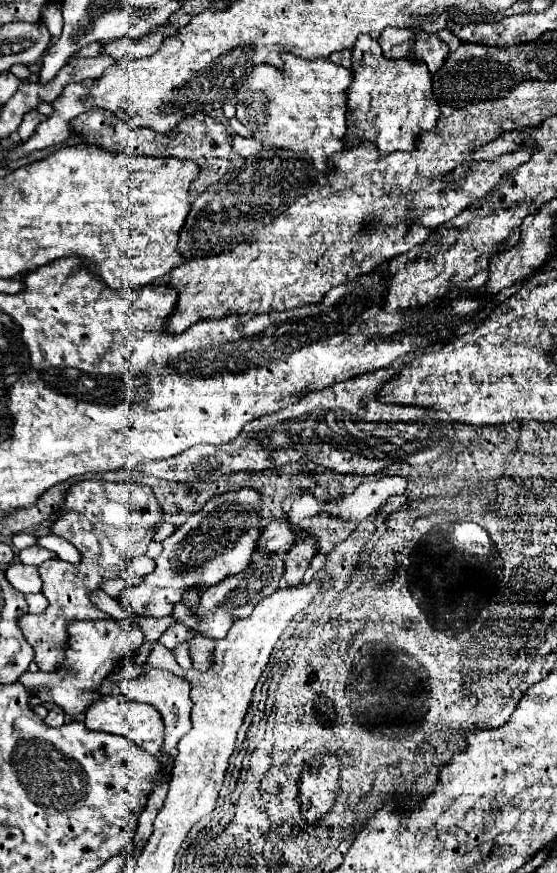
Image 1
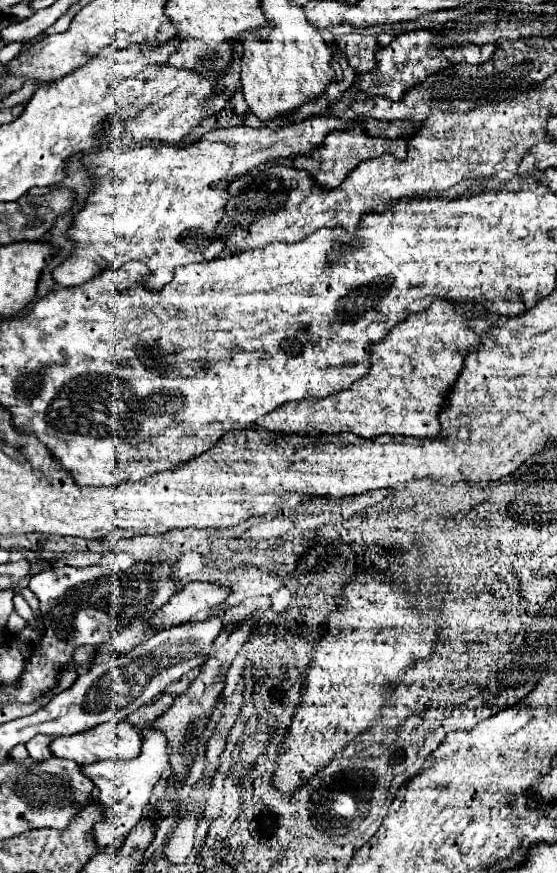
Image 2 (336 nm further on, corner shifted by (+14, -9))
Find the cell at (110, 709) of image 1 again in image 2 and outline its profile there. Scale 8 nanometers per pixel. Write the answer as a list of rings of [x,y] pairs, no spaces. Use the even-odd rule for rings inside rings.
[[[104,722],[102,726],[94,726],[92,730],[84,730],[80,734],[72,734],[72,736],[60,736],[54,738],[50,744],[50,750],[54,756],[58,758],[66,758],[66,760],[74,760],[82,766],[100,762],[100,760],[128,760],[128,758],[136,758],[140,754],[142,748],[142,736],[140,730],[136,726],[132,726],[130,722]]]

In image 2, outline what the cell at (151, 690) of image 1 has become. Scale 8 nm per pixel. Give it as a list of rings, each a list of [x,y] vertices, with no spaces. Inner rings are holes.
[[[146,724],[142,726],[142,736],[144,736],[144,744],[142,744],[142,754],[138,758],[104,760],[92,766],[82,766],[84,774],[88,774],[88,778],[92,778],[94,786],[98,788],[98,804],[104,816],[104,820],[92,826],[96,854],[106,854],[110,848],[120,848],[124,844],[126,834],[132,830],[132,826],[136,826],[140,814],[144,814],[144,806],[148,806],[152,798],[152,786],[162,778],[162,772],[170,766],[168,758],[172,754],[172,748],[164,732]]]

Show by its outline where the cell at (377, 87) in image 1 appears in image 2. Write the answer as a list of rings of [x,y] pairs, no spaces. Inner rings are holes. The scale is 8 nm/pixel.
[[[356,124],[354,128],[348,128],[348,130],[330,132],[326,136],[326,142],[324,142],[322,148],[314,150],[308,158],[306,156],[296,158],[296,168],[308,170],[324,190],[330,190],[330,188],[336,188],[362,160],[368,160],[368,158],[374,158],[374,156],[380,156],[380,154],[386,154],[386,152],[396,156],[398,160],[404,160],[406,158],[406,140],[404,138],[396,138],[396,140],[374,138],[366,132],[364,126]]]

